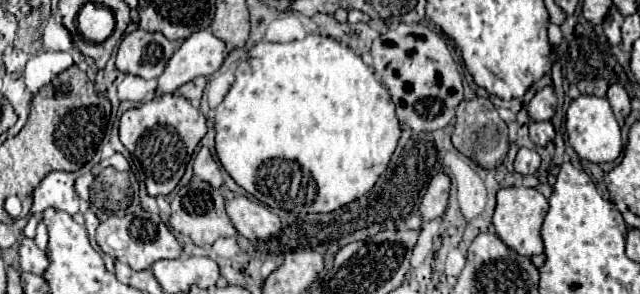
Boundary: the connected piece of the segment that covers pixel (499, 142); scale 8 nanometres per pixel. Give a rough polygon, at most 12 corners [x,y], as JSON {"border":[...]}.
{"border":[[489,98],[457,106],[453,146],[483,168],[509,150]]}

